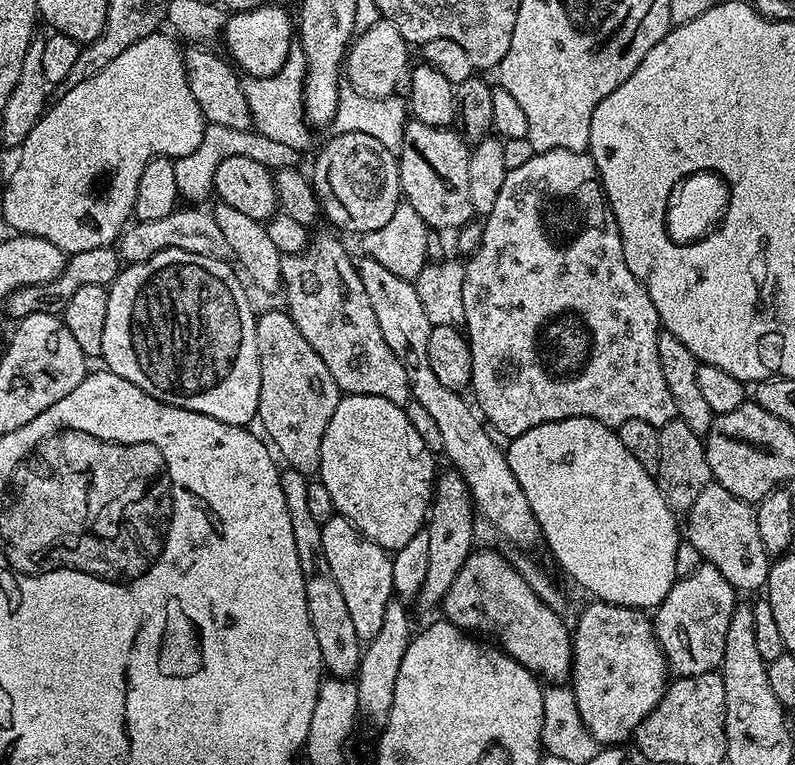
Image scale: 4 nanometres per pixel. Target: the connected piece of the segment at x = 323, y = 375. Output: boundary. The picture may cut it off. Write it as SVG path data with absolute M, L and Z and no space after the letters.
M272 308L269 312L260 312L256 318L256 341L258 342L258 362L260 363L260 397L258 398L258 424L264 427L263 435L270 441L271 447L278 453L279 459L287 467L305 474L316 474L320 471L322 458L322 434L334 418L341 398L339 386L334 382L334 374L326 370L326 362L318 358L314 346L302 338L302 330L294 326L292 316L287 310L280 312Z

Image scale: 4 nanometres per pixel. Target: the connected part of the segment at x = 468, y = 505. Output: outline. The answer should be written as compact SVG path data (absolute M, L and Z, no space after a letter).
M455 470L441 471L437 475L432 490L432 506L428 510L426 530L430 534L430 555L426 582L422 582L422 590L418 597L418 604L424 608L432 608L441 603L450 590L450 582L462 570L466 558L474 551L472 535L476 532L477 513L474 511L472 495L459 472Z

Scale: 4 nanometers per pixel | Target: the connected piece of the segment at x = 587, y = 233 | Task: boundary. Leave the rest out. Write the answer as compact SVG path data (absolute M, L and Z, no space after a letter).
M538 152L530 158L530 162L517 168L509 168L506 182L502 182L502 194L498 194L498 202L494 202L494 210L490 210L490 214L483 217L480 244L467 260L463 265L462 297L465 320L462 328L468 337L472 355L470 392L476 395L474 404L479 415L497 433L500 431L505 438L521 436L534 426L575 416L594 418L609 426L617 426L630 418L642 419L657 426L677 419L674 398L670 398L670 386L666 386L666 378L662 378L662 366L658 363L658 338L662 331L658 310L654 310L650 294L640 285L638 278L630 274L630 266L626 266L626 254L622 250L616 215L608 204L608 197L605 196L604 186L600 182L600 172L588 152Z

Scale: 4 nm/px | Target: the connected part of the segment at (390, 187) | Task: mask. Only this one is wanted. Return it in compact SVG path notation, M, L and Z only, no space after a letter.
M336 132L333 137L333 140L325 142L324 149L317 154L316 161L312 164L312 172L310 171L312 189L320 199L323 215L328 215L329 222L337 224L344 232L363 234L370 230L379 230L381 226L386 226L386 222L390 222L394 210L402 203L400 161L397 153L382 146L382 142L378 142L378 138L370 134Z

